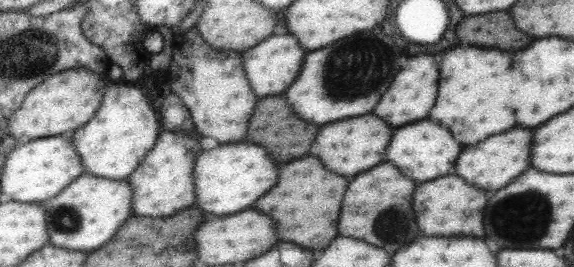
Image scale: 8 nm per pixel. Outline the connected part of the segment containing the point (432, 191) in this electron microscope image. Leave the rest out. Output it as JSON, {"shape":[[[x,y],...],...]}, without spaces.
{"shape":[[[457,174],[437,177],[416,185],[413,191],[413,213],[423,235],[469,235],[469,237],[485,237],[483,233],[483,209],[485,209],[485,191],[475,189],[476,185],[457,177]]]}

